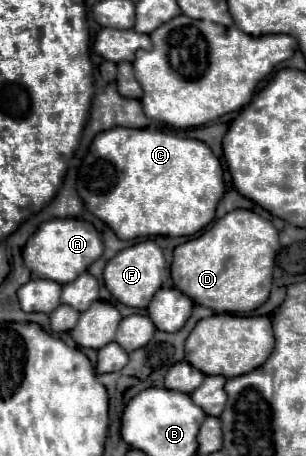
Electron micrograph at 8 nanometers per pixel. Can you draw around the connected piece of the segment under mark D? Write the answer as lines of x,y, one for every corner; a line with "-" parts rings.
233,210
201,236
175,248
171,276
175,286
195,304
227,314
253,312
269,298
277,248
279,236
269,220
251,210

